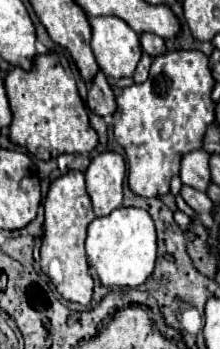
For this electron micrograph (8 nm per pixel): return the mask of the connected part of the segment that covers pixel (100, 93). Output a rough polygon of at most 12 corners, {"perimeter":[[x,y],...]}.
{"perimeter":[[102,71],[88,85],[88,107],[106,117],[114,113],[114,93]]}

